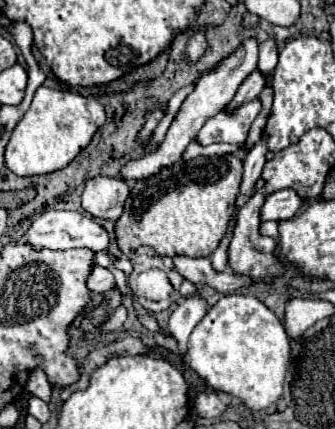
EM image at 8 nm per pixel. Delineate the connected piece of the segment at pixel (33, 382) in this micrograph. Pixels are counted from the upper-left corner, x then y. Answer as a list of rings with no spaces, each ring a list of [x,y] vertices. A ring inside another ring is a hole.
[[[41,369],[31,371],[25,389],[27,389],[31,395],[35,395],[35,397],[47,401],[47,403],[51,401],[51,385],[47,383],[47,377],[45,377],[45,373],[43,373]]]

